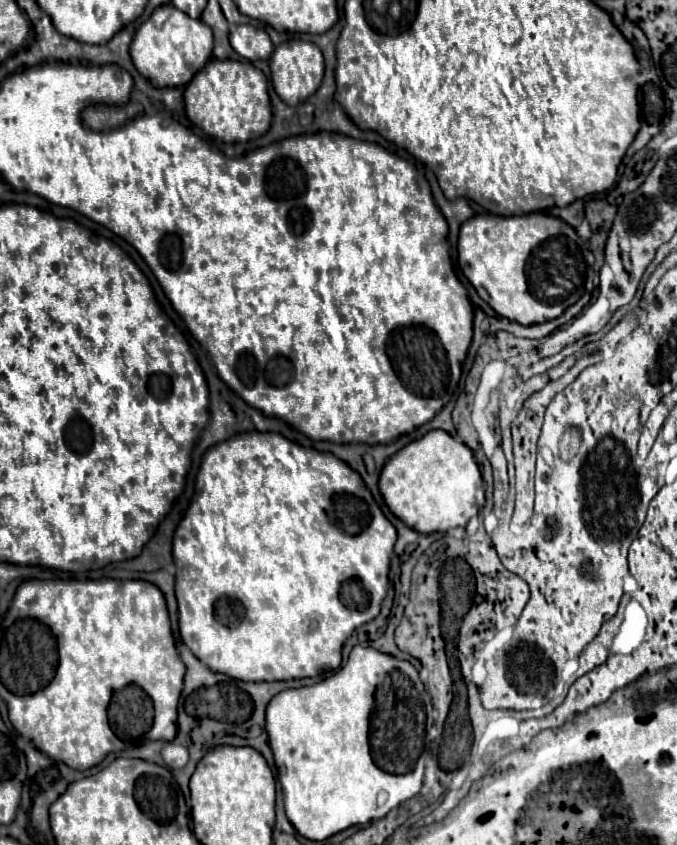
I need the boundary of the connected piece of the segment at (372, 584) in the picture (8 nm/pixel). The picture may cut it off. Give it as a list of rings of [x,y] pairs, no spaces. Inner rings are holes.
[[[246,432],[234,436],[226,442],[212,446],[202,460],[200,472],[196,476],[194,500],[176,528],[174,534],[174,562],[176,562],[176,598],[178,598],[178,618],[180,636],[184,644],[204,662],[210,670],[228,674],[230,678],[244,682],[274,682],[274,680],[294,680],[294,678],[314,678],[324,670],[336,670],[342,664],[342,646],[352,636],[356,628],[378,616],[380,604],[388,590],[388,570],[390,556],[396,542],[396,528],[386,520],[378,504],[374,502],[370,490],[362,482],[356,470],[334,454],[324,454],[314,448],[302,448],[280,434]],[[350,578],[366,578],[366,592],[370,600],[364,610],[350,610],[340,602],[340,586]]]

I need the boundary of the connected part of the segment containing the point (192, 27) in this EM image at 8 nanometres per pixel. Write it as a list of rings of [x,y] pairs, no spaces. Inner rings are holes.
[[[168,4],[168,6],[158,6],[152,12],[152,16],[136,30],[136,36],[130,46],[130,54],[138,72],[150,78],[152,84],[186,86],[194,78],[194,74],[198,74],[212,58],[212,46],[214,46],[212,30],[202,20],[188,18],[188,14]]]

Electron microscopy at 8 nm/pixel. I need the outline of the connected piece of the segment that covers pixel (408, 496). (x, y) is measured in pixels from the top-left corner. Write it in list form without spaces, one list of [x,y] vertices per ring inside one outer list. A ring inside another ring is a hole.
[[[430,430],[420,440],[410,442],[402,450],[398,450],[382,468],[378,488],[384,496],[386,506],[392,510],[394,516],[398,516],[408,528],[420,532],[420,534],[432,534],[432,532],[446,532],[450,528],[466,526],[472,516],[480,512],[484,506],[484,482],[478,470],[478,464],[472,456],[472,450],[452,438],[444,430]]]

